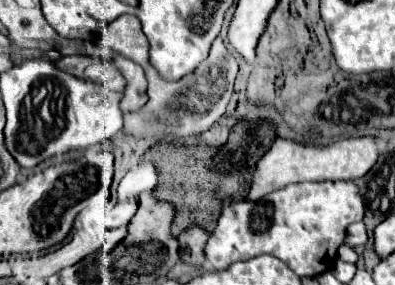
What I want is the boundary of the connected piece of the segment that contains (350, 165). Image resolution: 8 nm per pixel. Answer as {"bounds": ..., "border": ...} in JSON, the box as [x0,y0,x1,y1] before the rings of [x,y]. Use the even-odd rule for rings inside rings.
{"bounds":[247,136,377,200],"border":[[[373,136],[337,140],[325,146],[305,146],[289,138],[277,138],[271,150],[257,162],[251,190],[247,200],[259,200],[271,190],[279,190],[297,182],[321,182],[321,180],[357,180],[365,176],[377,162],[377,144]]]}

